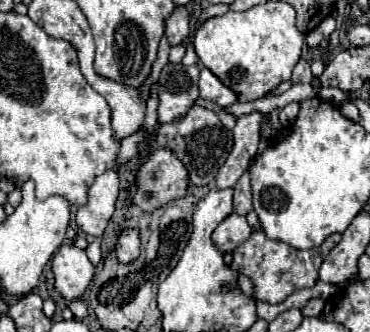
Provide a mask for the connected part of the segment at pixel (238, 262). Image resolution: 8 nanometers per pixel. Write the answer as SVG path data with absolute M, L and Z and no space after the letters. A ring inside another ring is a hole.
M259 231L259 233L251 233L251 237L233 251L231 267L235 271L243 271L245 275L249 275L253 279L257 301L281 303L291 293L315 285L315 281L319 277L319 267L323 263L323 255L327 255L339 241L341 241L341 235L333 233L331 237L327 237L323 241L321 247L309 249L309 251L299 251L299 249L289 247L287 243L273 241L263 231Z

